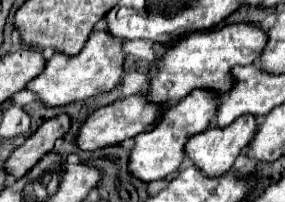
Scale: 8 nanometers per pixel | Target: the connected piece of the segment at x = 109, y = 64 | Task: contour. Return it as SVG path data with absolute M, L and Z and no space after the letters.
M104 30L92 32L86 46L76 56L60 56L54 52L52 58L46 62L42 74L38 74L26 88L34 90L38 100L46 106L64 106L76 100L86 100L90 96L110 92L124 74L124 50L122 40L108 36Z

